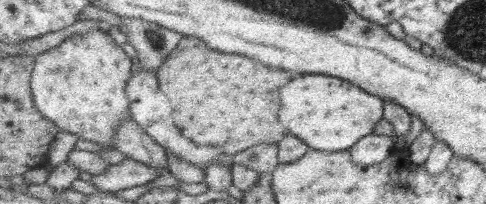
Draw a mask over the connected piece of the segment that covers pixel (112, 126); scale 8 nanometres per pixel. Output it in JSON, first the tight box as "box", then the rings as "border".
{"box":[31,27,133,147],"border":[[[95,27],[83,34],[72,34],[59,46],[39,54],[35,61],[37,62],[33,70],[31,87],[35,105],[41,115],[59,126],[61,131],[101,146],[109,144],[113,147],[114,140],[117,139],[117,128],[121,128],[125,120],[133,119],[132,101],[125,94],[127,80],[133,78],[133,60],[125,54],[121,45],[119,46],[107,32]]]}

